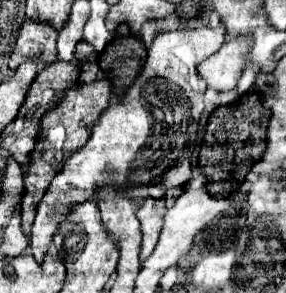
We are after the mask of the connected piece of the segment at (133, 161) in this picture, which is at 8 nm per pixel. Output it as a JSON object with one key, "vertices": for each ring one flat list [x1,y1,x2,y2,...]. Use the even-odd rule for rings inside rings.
{"vertices":[[224,26,172,30,172,32,162,32,154,38,152,46,148,48,148,58,140,76,134,80,130,88,126,88,126,92,120,98,112,98,108,108,92,126,92,134,88,142,64,162,62,170,54,176,52,184,48,186,38,206,36,220,32,224,32,234,30,234,30,250,38,262,42,262,44,254,50,250,52,236,56,234,58,224,62,222,60,218,74,204,94,198,94,190,100,184,114,182,116,186,126,188,136,198,148,198,148,196,160,198,166,194,168,188,182,186,190,180,190,154,196,142,200,116,204,112,204,92,206,92,206,82,198,76,196,66,208,56,216,54,222,44,224,44]]}

